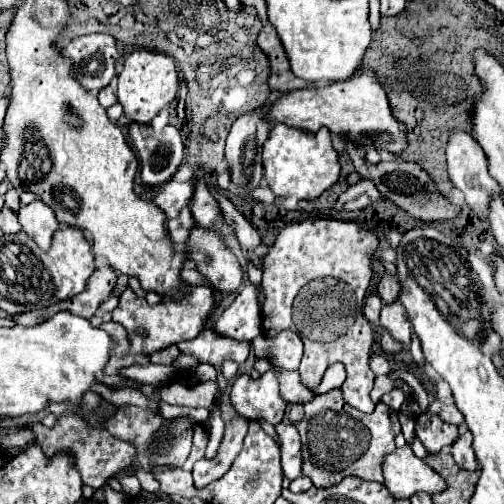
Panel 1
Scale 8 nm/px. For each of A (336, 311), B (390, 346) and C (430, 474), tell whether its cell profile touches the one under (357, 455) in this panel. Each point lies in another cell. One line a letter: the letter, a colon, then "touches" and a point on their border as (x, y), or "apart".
A: touches (353, 406)
B: apart
C: touches (383, 462)

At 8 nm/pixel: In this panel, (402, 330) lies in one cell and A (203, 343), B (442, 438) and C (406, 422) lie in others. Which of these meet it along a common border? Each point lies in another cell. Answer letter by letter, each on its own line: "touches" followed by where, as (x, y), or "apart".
A: apart
B: apart
C: apart

